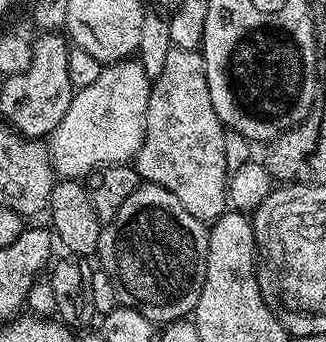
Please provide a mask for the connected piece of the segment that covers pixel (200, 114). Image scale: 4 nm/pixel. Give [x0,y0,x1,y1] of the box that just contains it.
[134,47,230,221]

